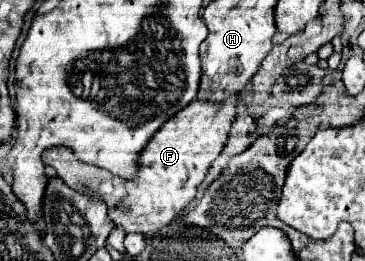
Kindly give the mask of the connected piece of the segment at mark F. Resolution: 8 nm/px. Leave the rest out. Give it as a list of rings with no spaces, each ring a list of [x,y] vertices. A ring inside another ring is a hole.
[[[231,97],[221,103],[213,101],[191,101],[185,109],[181,109],[151,141],[145,145],[143,153],[139,153],[139,173],[131,181],[123,181],[107,169],[99,169],[97,165],[87,165],[75,157],[73,149],[51,147],[43,153],[43,161],[55,167],[57,175],[73,189],[79,185],[91,187],[97,195],[101,195],[107,203],[109,217],[115,227],[121,227],[125,233],[141,233],[153,235],[163,225],[171,223],[175,215],[179,215],[195,197],[197,185],[203,181],[209,165],[221,153],[227,143],[231,123],[237,117],[239,99]]]

